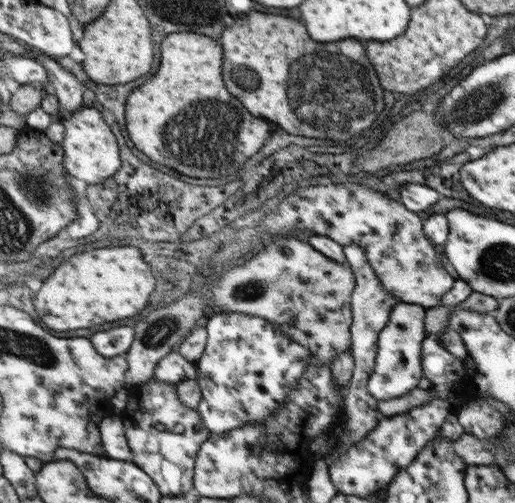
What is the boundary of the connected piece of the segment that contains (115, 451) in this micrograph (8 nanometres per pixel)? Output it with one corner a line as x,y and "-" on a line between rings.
120,413
110,414
100,427
103,436
103,449
108,458
132,462
132,452
124,433
124,425

